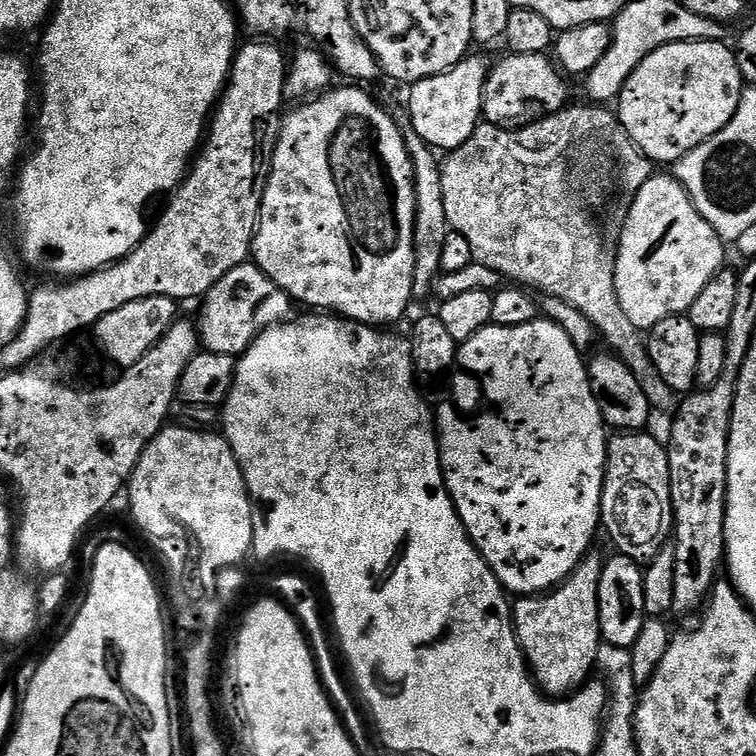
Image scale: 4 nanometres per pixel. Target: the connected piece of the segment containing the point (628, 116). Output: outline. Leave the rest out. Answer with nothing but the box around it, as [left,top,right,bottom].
[618,40,745,166]

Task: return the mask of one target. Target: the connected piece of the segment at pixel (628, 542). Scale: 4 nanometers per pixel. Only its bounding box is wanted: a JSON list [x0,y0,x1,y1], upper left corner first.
[600,431,674,562]

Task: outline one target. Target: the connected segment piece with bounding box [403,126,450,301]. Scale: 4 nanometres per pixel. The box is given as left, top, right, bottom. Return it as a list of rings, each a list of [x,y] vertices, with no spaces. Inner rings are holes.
[[[411,126],[403,129],[404,145],[412,159],[412,168],[416,172],[416,225],[414,226],[414,246],[416,247],[416,265],[414,266],[414,286],[412,295],[417,301],[433,295],[436,281],[440,279],[442,245],[450,231],[446,218],[446,206],[442,202],[441,161],[437,153],[424,143],[424,139]],[[437,156],[437,160],[436,160]]]

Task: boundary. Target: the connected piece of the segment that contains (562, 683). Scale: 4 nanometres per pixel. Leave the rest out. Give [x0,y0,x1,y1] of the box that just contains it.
[512,554,605,698]

